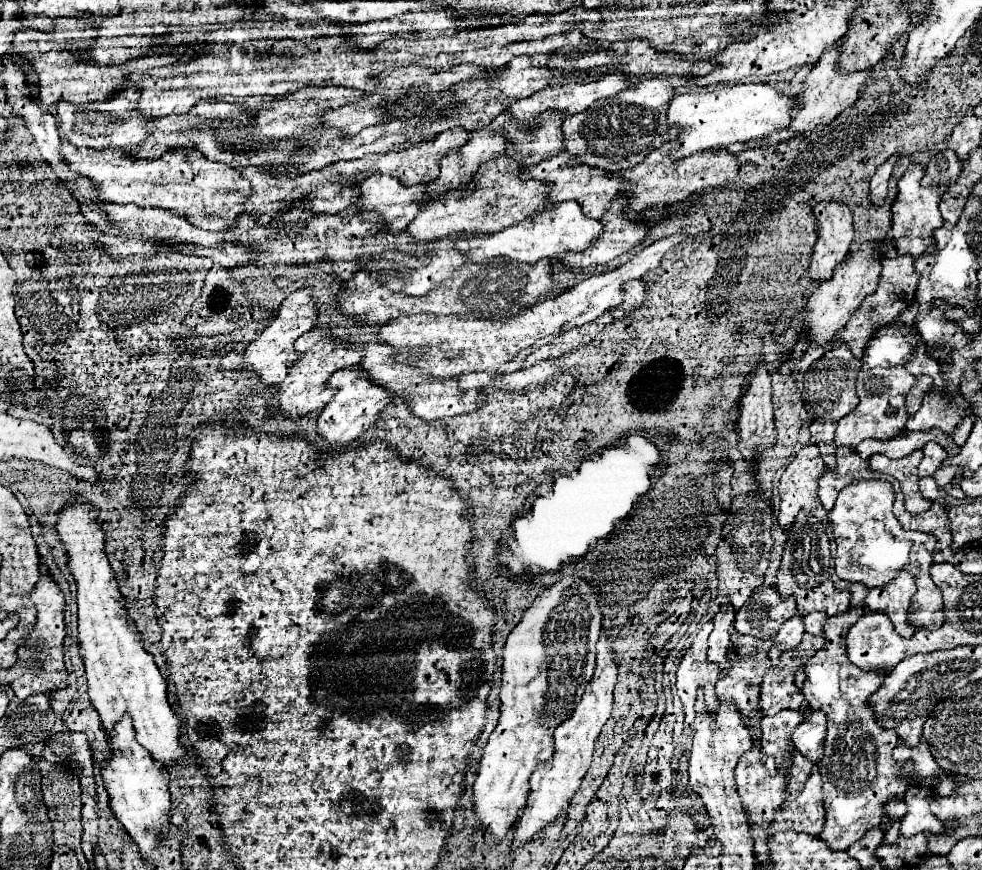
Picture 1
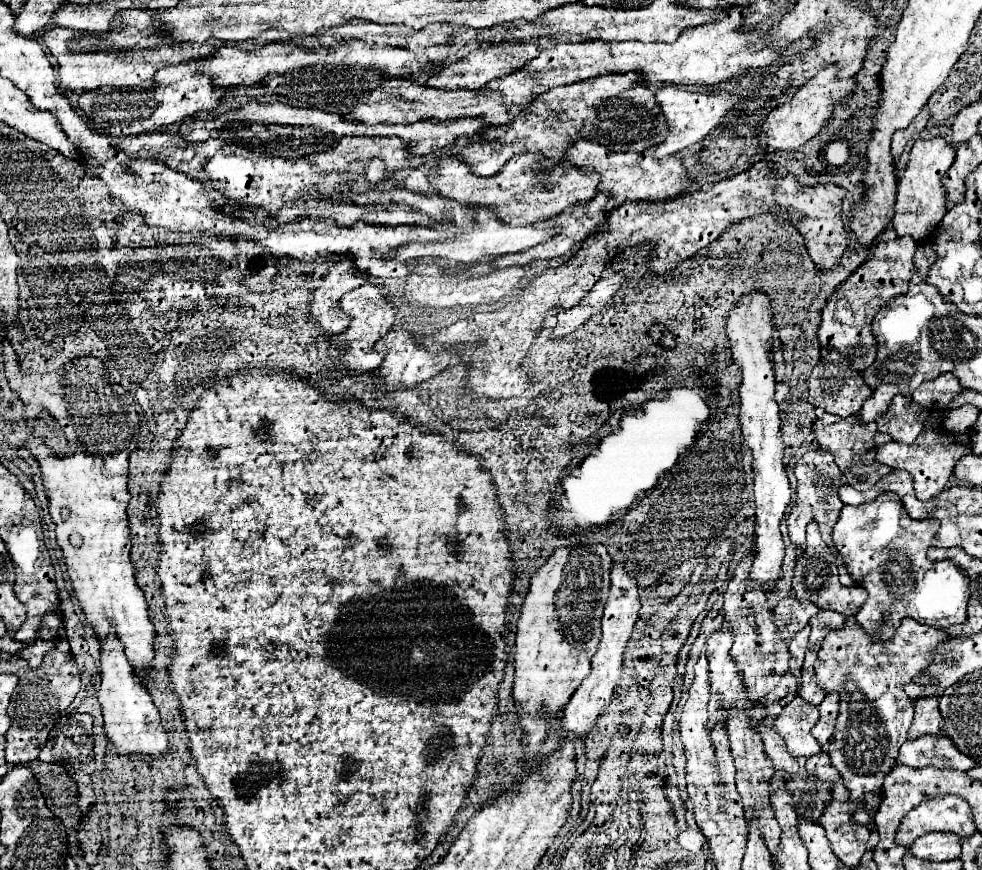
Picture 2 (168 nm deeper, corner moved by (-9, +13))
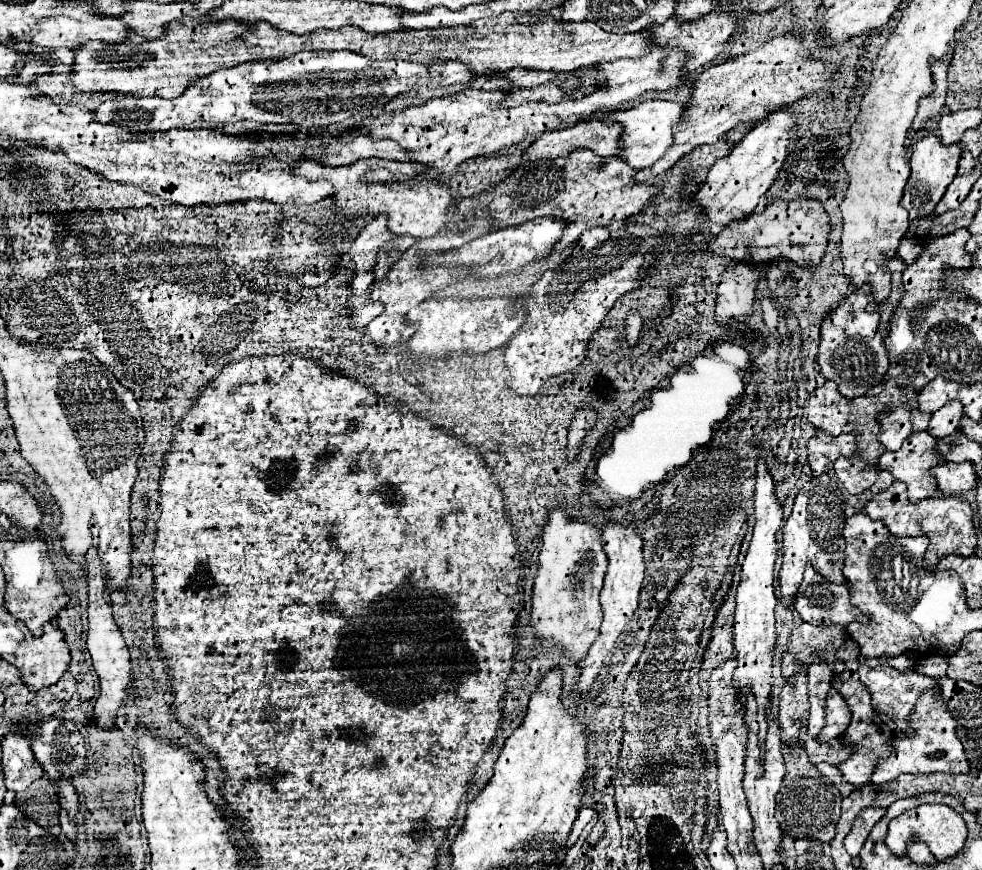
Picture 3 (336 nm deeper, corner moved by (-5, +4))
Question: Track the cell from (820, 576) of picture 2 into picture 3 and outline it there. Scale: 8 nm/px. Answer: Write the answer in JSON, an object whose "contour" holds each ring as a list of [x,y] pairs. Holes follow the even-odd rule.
{"contour":[[[807,565],[803,583],[795,595],[795,611],[803,621],[813,625],[849,625],[851,621],[867,623],[869,619],[851,605],[847,585],[835,585]]]}

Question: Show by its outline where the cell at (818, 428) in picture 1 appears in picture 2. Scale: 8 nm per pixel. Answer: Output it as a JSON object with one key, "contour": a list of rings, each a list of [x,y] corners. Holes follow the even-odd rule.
{"contour":[[[827,412],[821,418],[817,418],[815,424],[813,424],[813,434],[815,434],[817,442],[819,442],[819,448],[823,452],[831,452],[835,456],[835,464],[839,466],[846,482],[859,491],[865,491],[873,487],[891,471],[889,466],[881,464],[875,459],[877,450],[877,444],[873,442],[875,432],[877,432],[877,424],[875,422],[863,424],[863,422],[859,422],[857,416],[849,416],[847,420],[843,420],[839,416],[827,414]],[[857,475],[867,476],[867,480],[861,482],[855,478]]]}

